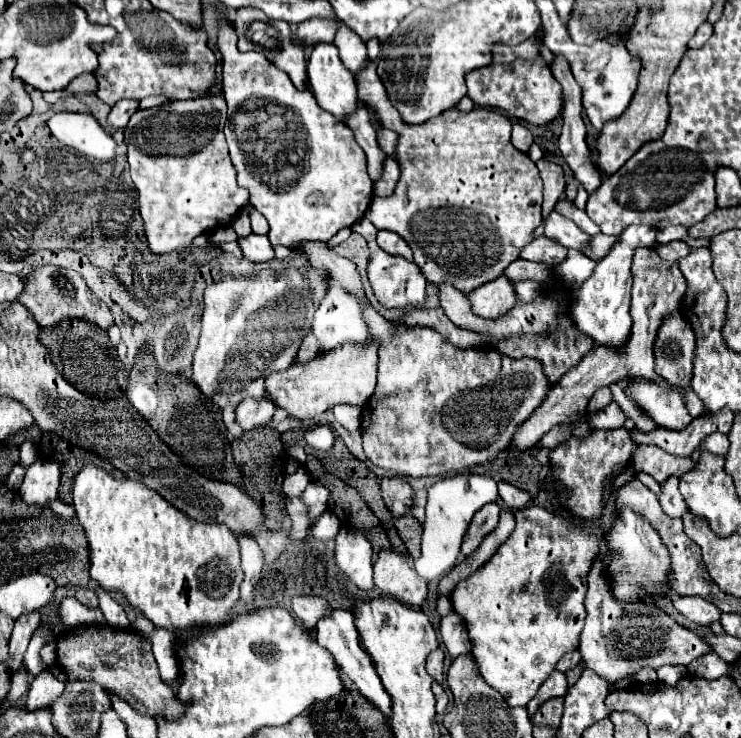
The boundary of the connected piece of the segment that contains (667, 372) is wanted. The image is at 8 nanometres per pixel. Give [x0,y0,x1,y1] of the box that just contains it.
[654,313,694,385]

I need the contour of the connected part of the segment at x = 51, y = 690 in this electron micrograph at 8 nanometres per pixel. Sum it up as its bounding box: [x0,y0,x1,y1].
[26,673,64,711]

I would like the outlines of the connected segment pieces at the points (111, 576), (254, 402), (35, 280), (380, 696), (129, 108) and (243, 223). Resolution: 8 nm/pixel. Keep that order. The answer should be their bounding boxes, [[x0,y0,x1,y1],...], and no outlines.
[[74,465,244,635],[236,397,278,431],[18,265,114,331],[316,609,392,717],[108,101,140,129],[234,203,252,237]]

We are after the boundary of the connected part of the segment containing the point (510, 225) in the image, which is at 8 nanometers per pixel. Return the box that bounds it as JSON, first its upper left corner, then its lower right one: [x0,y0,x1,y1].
[356,59,542,293]

